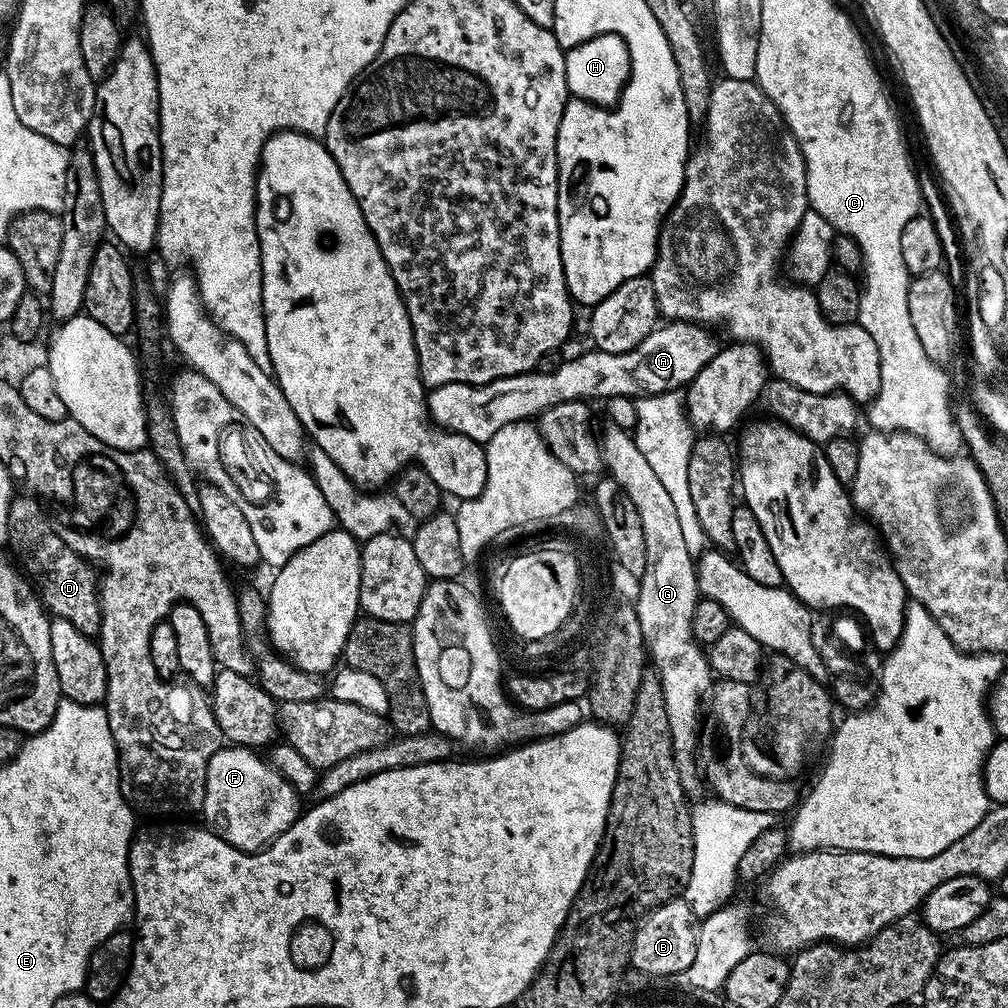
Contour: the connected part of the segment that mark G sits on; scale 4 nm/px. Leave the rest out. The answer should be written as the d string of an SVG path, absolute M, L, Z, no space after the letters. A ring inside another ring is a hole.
M608 426L602 432L603 467L608 468L607 475L618 482L618 486L634 502L634 510L638 510L638 518L642 518L642 534L646 538L646 570L639 577L640 593L634 599L638 622L641 623L642 638L647 648L647 659L662 682L662 694L666 704L666 718L670 724L672 745L676 751L676 765L680 767L680 778L685 789L692 790L698 780L698 768L692 765L692 751L696 748L696 727L700 724L700 696L709 695L714 684L714 673L708 664L705 649L692 637L694 622L694 606L701 599L694 554L686 546L686 538L682 538L682 525L678 522L678 513L674 510L674 501L662 487L658 474L654 474L650 462L646 462L646 454L638 450L631 431Z

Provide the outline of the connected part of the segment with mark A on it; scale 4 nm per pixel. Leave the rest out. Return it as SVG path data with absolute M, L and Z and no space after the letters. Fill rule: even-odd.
M673 320L671 322L661 323L659 326L652 329L650 334L646 334L646 338L642 338L642 342L638 342L636 348L631 348L625 352L602 352L599 350L591 350L592 352L584 352L581 356L565 359L564 363L559 366L558 370L554 370L550 374L538 373L535 370L531 372L523 372L522 374L514 374L513 376L507 376L506 378L498 378L497 380L491 380L485 384L463 384L462 382L450 382L446 386L438 386L431 389L427 393L428 398L428 414L433 424L438 428L444 429L445 432L457 432L462 434L466 438L470 438L474 442L478 442L482 445L487 445L490 438L494 438L494 434L498 434L498 430L502 430L502 426L510 426L511 424L518 423L519 420L531 421L533 418L539 417L540 413L545 412L547 408L553 408L558 406L562 402L570 402L571 400L582 400L585 402L591 401L591 396L601 396L601 398L607 398L609 396L630 396L633 398L639 398L641 396L657 396L663 392L675 392L683 389L685 386L692 383L692 379L701 372L706 365L708 365L718 353L722 347L721 341L718 342L711 336L709 329L704 326L693 326L687 320Z

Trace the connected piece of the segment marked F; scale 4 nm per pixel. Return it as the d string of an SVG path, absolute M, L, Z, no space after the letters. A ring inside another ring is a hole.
M222 746L216 753L210 758L208 763L208 769L206 770L206 794L204 795L204 806L202 809L202 816L205 816L207 827L211 828L216 835L221 836L224 841L226 841L230 846L235 848L241 848L243 852L259 852L260 849L269 847L272 841L280 837L286 829L289 828L294 821L296 821L297 816L301 815L302 807L302 797L296 793L294 786L289 782L288 779L276 768L273 768L271 763L267 759L264 760L260 757L261 753L259 751L253 750L251 748L241 748L239 746Z

